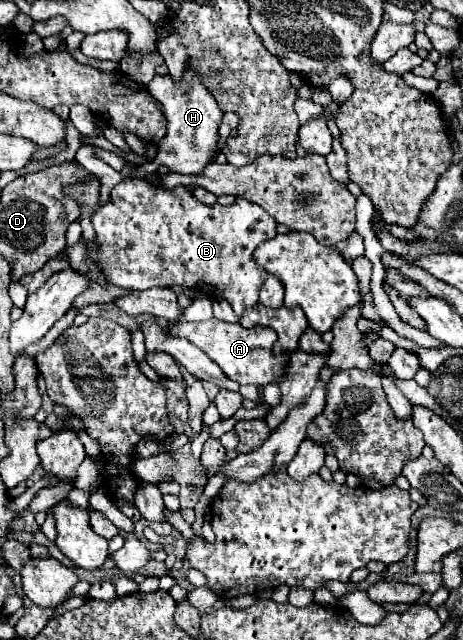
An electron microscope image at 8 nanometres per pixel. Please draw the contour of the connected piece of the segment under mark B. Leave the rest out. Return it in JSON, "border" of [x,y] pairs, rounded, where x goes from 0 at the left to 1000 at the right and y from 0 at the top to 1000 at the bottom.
{"border":[[[263,280],[238,302],[238,314],[225,317],[199,336],[199,355],[207,377],[181,377],[194,392],[194,405],[229,430],[229,436],[263,452],[324,452],[324,448],[410,448],[441,455],[445,464],[471,467],[475,461],[505,480],[510,492],[557,473],[562,452],[579,433],[549,408],[549,389],[596,367],[596,345],[553,317],[510,311],[501,320],[441,320],[402,292],[350,295],[315,280]]]}

